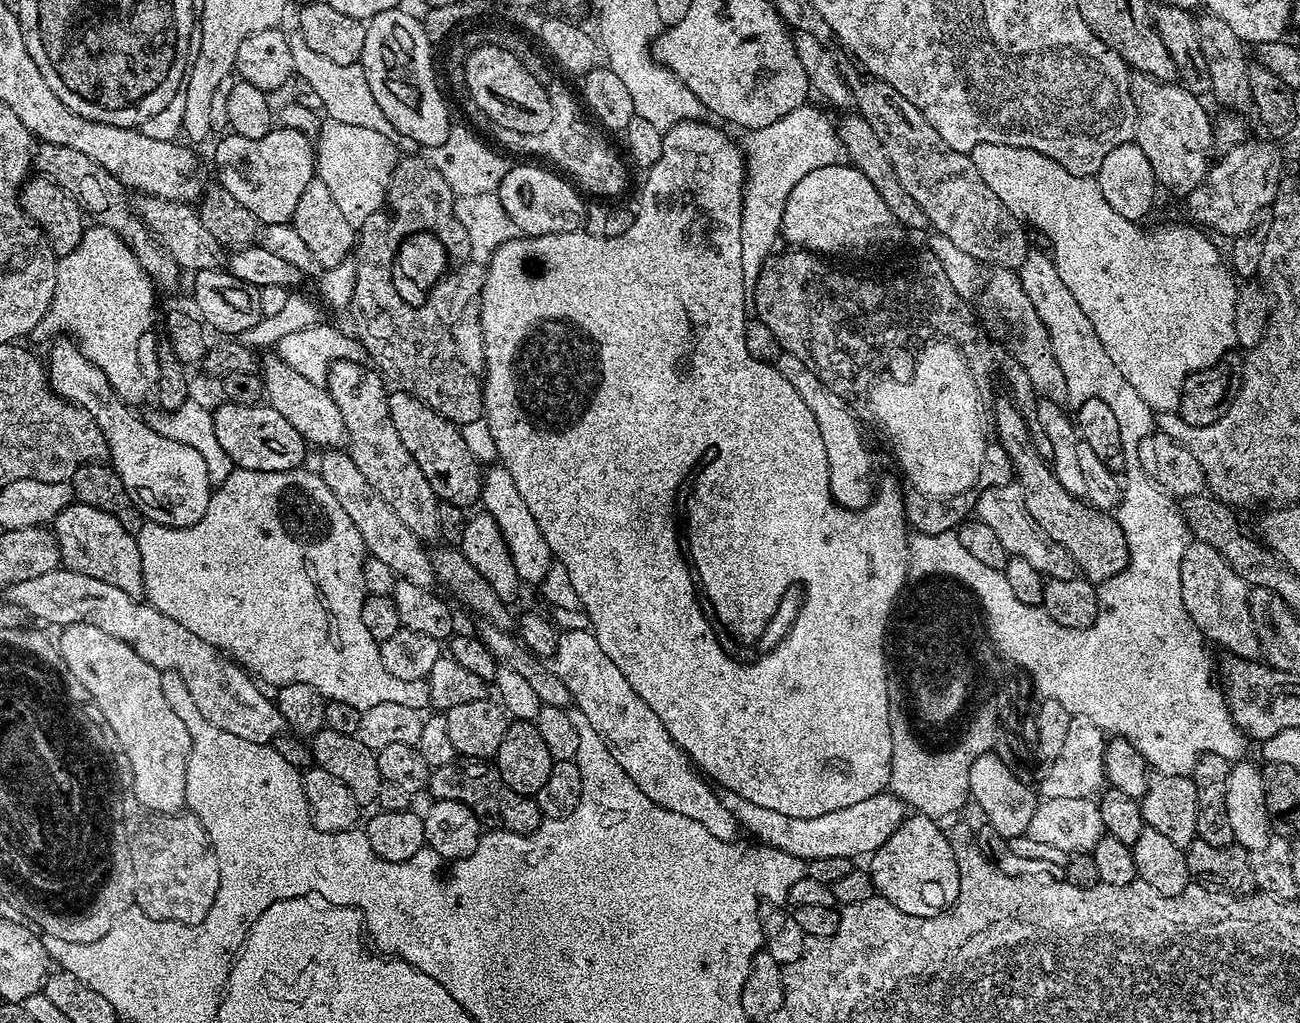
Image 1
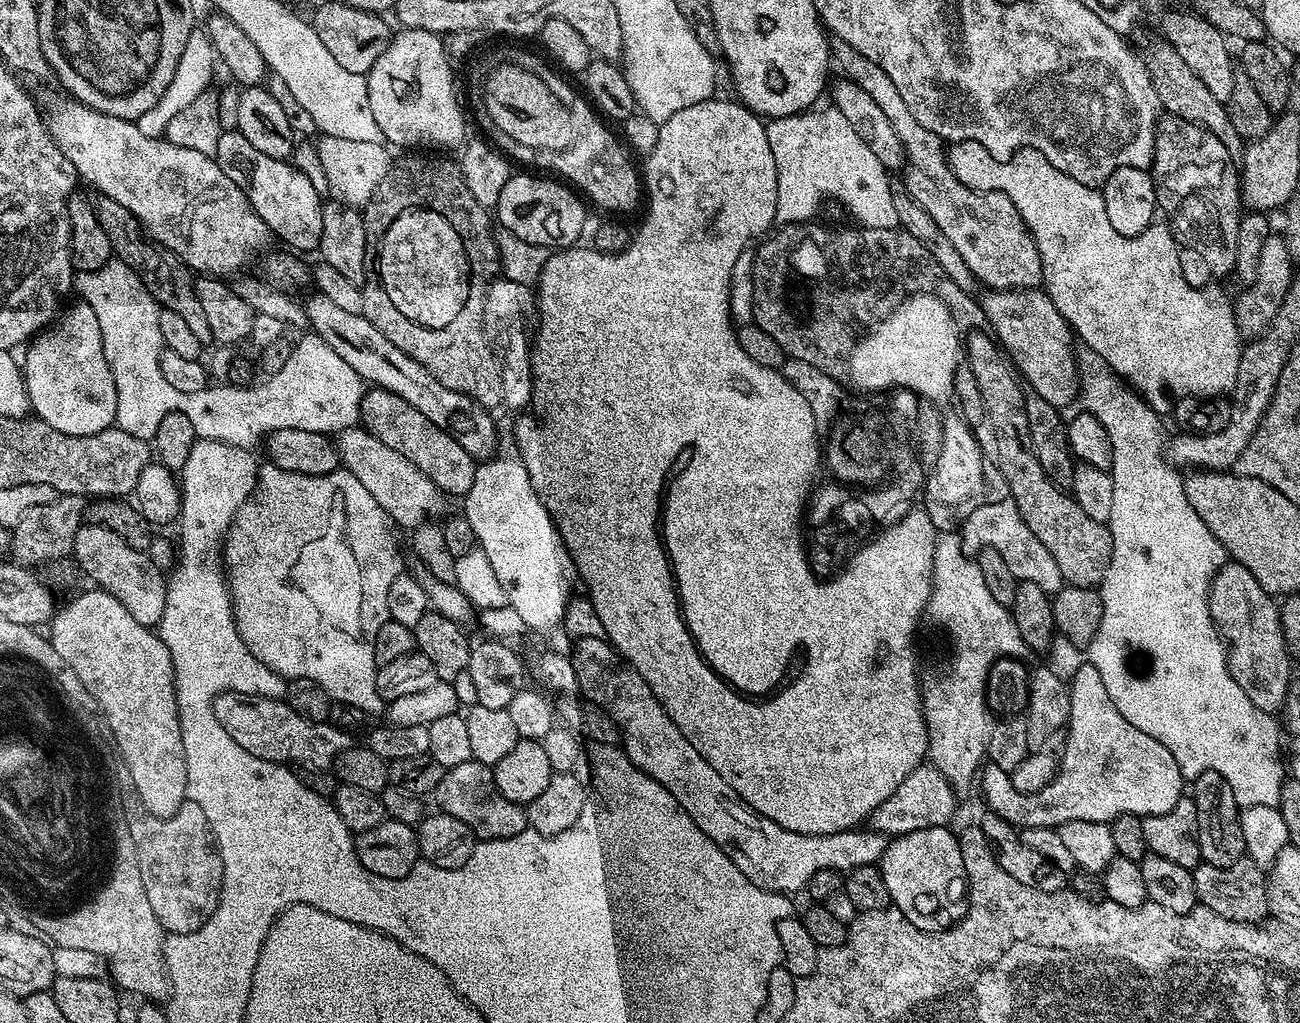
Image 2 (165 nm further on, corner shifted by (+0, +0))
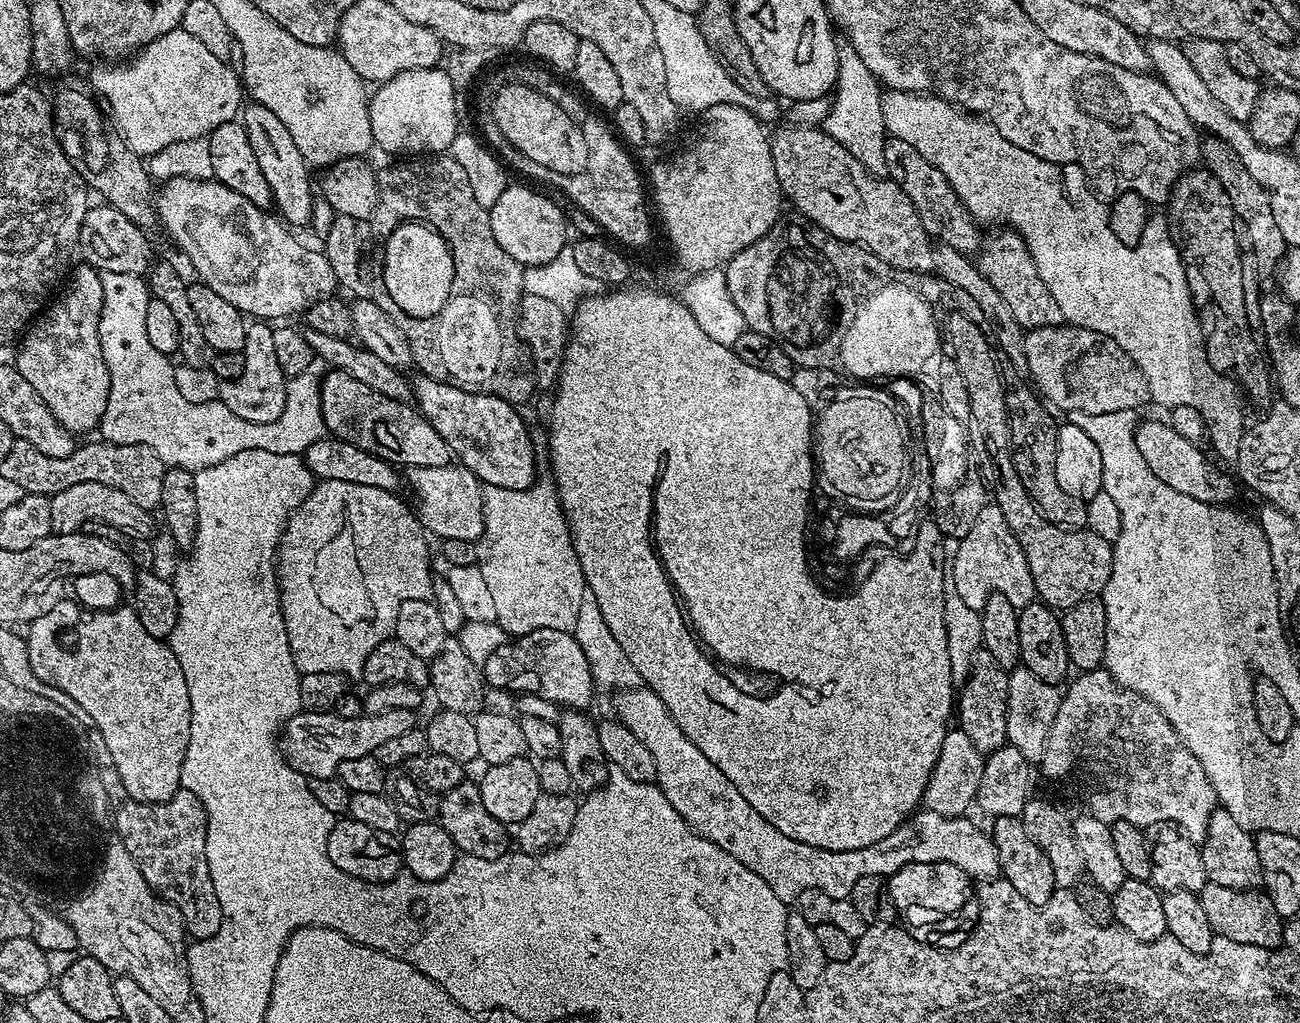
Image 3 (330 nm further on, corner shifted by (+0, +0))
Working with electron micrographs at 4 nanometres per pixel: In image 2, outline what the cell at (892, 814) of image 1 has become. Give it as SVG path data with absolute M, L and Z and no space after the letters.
M925 762L914 770L910 770L902 786L898 786L898 790L894 790L894 794L890 794L890 798L886 798L882 806L872 811L871 831L895 838L910 834L914 830L945 827L949 823L948 819L956 812L956 800L958 800L958 794L950 786L947 778L931 762Z

